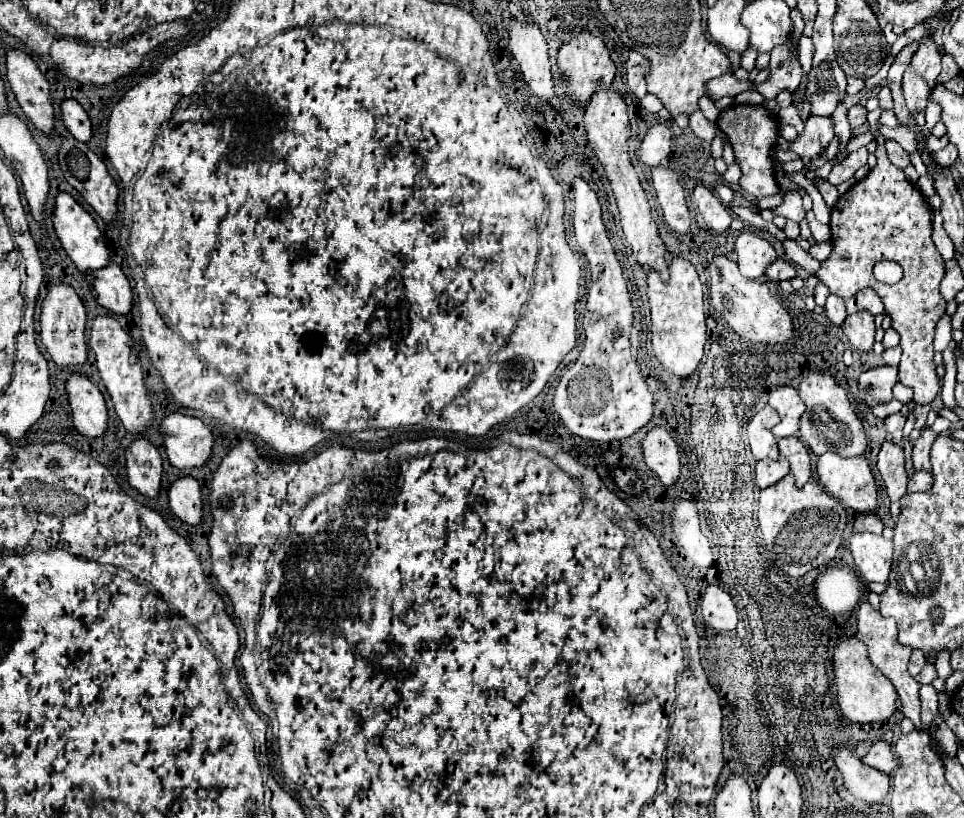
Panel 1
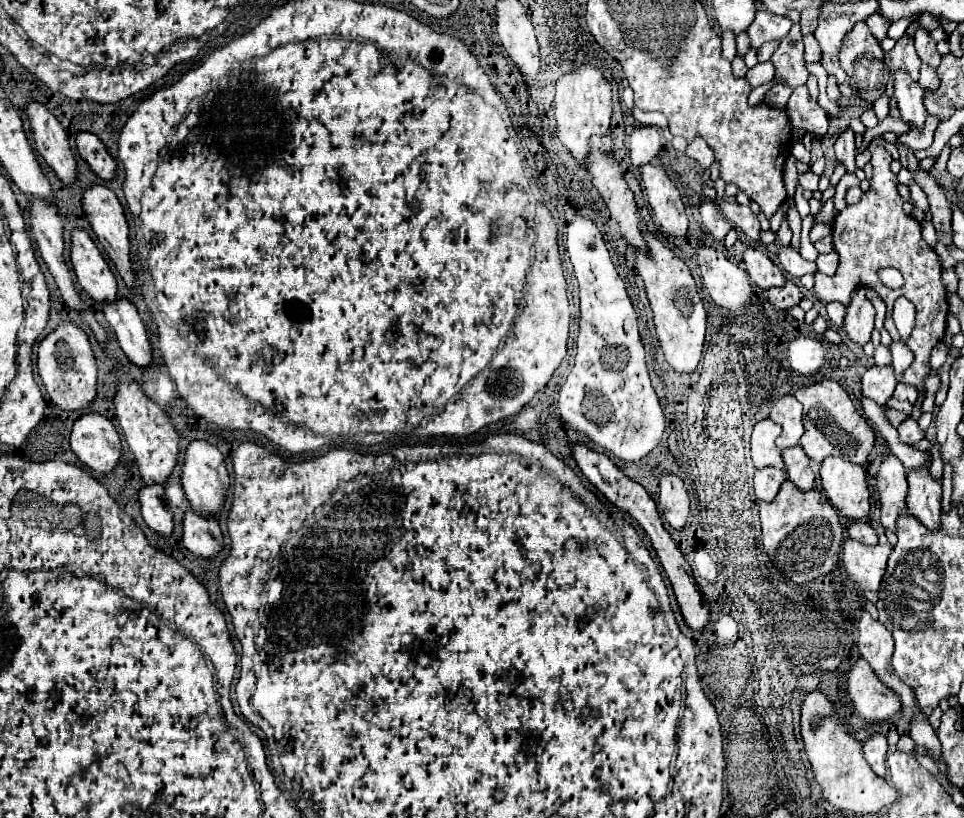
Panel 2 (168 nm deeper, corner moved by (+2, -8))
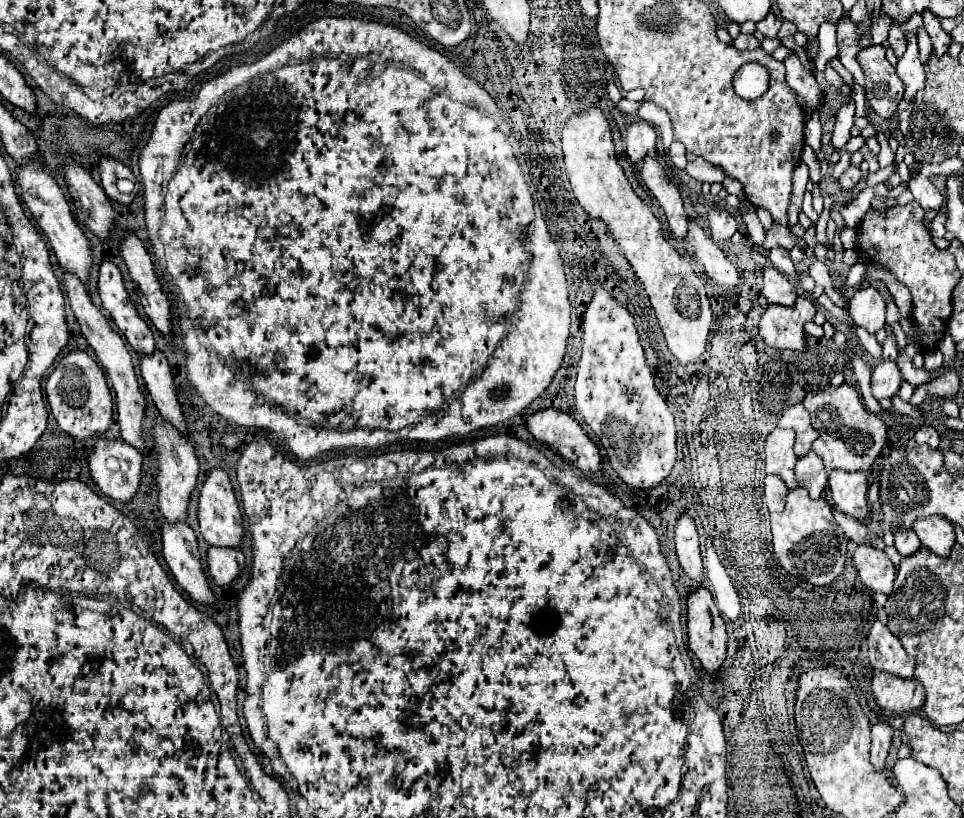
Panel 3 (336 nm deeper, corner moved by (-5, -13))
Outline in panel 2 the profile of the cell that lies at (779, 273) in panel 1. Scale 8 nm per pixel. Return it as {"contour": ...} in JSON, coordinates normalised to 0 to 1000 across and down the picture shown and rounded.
{"contour":[[[816,341],[812,351],[800,351],[794,358],[794,366],[804,375],[804,378],[821,378],[831,368],[831,356],[823,341]]]}

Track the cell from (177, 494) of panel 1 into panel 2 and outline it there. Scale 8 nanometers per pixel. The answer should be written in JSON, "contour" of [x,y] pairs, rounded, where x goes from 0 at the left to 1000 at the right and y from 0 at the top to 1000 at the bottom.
{"contour":[[[194,622],[190,630],[190,666],[204,681],[223,681],[231,666],[231,654],[225,634]]]}

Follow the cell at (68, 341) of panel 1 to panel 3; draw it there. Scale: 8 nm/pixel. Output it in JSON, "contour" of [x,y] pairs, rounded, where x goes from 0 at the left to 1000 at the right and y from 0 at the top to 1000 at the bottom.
{"contour":[[[77,428],[60,443],[48,467],[48,487],[62,526],[83,540],[106,533],[116,518],[116,482],[110,472],[110,460],[104,445],[89,430]]]}

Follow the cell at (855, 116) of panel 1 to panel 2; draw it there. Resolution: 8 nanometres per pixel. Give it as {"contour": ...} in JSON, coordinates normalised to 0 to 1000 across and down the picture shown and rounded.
{"contour":[[[877,158],[872,160],[870,170],[866,172],[866,189],[868,189],[868,197],[872,197],[879,209],[887,209],[887,163],[885,158]]]}

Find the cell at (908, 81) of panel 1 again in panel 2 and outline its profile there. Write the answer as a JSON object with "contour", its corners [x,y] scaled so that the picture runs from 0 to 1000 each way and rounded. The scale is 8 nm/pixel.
{"contour":[[[935,45],[928,57],[924,60],[922,65],[924,70],[924,82],[926,87],[933,87],[939,82],[939,87],[943,89],[943,94],[947,99],[953,99],[953,82],[955,82],[955,72],[951,70],[949,65],[949,57],[947,57],[947,50],[943,45]]]}

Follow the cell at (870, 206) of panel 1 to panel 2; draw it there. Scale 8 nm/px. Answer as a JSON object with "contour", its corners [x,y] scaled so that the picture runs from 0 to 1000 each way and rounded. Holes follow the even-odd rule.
{"contour":[[[901,177],[904,185],[904,202],[906,202],[906,216],[904,216],[904,231],[895,236],[893,246],[889,251],[879,251],[864,270],[864,300],[870,309],[870,326],[866,336],[856,336],[852,331],[845,334],[845,361],[854,370],[870,368],[877,375],[883,370],[883,361],[891,351],[908,353],[910,361],[920,373],[920,390],[918,402],[922,405],[924,414],[935,414],[924,383],[926,370],[933,361],[941,363],[949,378],[951,390],[945,410],[939,414],[941,424],[949,432],[949,441],[945,449],[933,461],[935,468],[947,471],[951,478],[960,478],[960,463],[966,456],[964,449],[964,434],[966,427],[978,414],[980,410],[980,388],[982,388],[982,358],[976,348],[976,322],[972,309],[957,295],[955,290],[955,275],[945,263],[937,260],[935,256],[935,238],[933,238],[933,221],[930,214],[924,209],[924,189],[916,180]],[[914,326],[928,326],[937,334],[939,348],[935,353],[920,353],[910,341],[910,329]]]}

